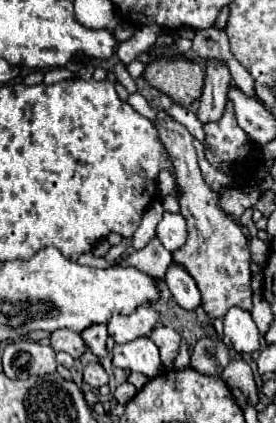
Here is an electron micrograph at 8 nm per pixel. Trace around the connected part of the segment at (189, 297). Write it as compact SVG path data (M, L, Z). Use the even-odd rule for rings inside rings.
M171 262L171 266L167 268L167 274L165 274L165 282L169 284L169 290L173 292L173 298L181 308L193 310L201 304L199 288L197 288L195 280L191 278L191 274L183 266Z

